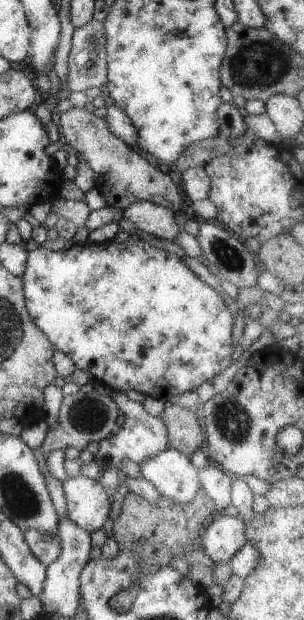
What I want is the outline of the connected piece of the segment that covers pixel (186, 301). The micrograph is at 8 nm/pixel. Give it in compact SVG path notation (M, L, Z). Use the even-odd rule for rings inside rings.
M129 238L125 242L117 242L114 239L104 242L86 241L83 244L73 244L64 251L52 251L46 248L37 248L28 253L26 270L22 275L23 291L26 308L37 327L48 337L48 340L55 346L56 350L66 353L76 365L77 369L89 371L94 383L109 385L112 393L125 392L135 389L143 395L159 398L160 400L171 400L176 395L193 392L197 387L231 365L233 357L233 317L232 311L227 308L225 300L219 296L218 292L199 277L183 263L183 257L168 255L165 251L160 251L156 246L140 238Z

